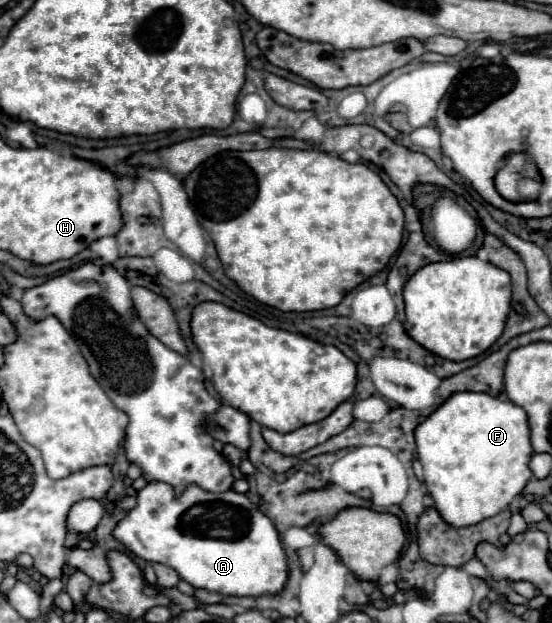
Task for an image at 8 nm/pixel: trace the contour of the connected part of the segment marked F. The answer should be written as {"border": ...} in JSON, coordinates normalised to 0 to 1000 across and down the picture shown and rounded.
{"border":[[[824,631],[752,689],[755,730],[788,817],[821,846],[871,839],[911,820],[966,766],[955,750],[966,721],[951,660],[875,631]]]}

